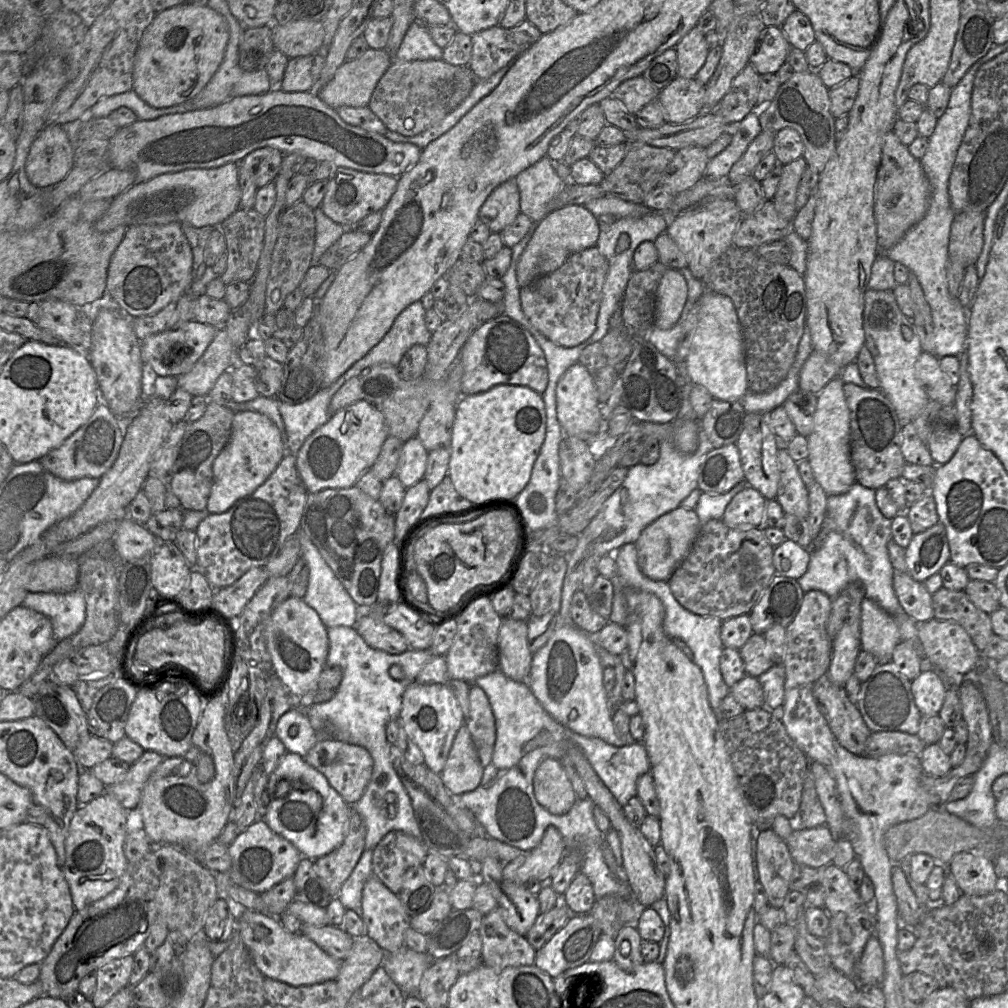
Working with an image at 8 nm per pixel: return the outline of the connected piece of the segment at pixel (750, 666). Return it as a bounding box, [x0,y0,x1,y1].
[739,633,776,677]

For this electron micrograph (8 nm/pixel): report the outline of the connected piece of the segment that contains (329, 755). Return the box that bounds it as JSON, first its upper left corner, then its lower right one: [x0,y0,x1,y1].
[304,738,374,806]

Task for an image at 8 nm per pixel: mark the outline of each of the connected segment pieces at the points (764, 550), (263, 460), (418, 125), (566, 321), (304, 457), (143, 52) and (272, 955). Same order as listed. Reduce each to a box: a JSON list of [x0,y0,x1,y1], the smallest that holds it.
[[667,519,776,621],[207,411,287,514],[368,59,477,136],[520,246,608,347],[296,401,388,493],[133,3,228,108],[236,909,342,986]]

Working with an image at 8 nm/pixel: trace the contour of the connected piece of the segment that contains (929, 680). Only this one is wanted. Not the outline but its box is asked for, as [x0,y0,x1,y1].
[911,669,948,716]

